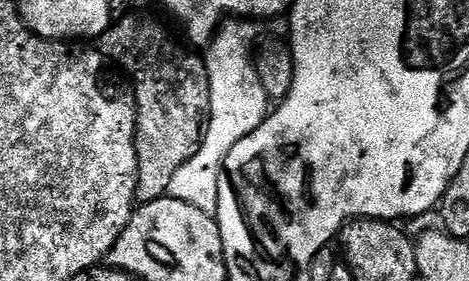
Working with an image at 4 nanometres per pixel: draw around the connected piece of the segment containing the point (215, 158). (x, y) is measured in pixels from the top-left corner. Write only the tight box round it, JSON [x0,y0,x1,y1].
[168,18,268,214]

